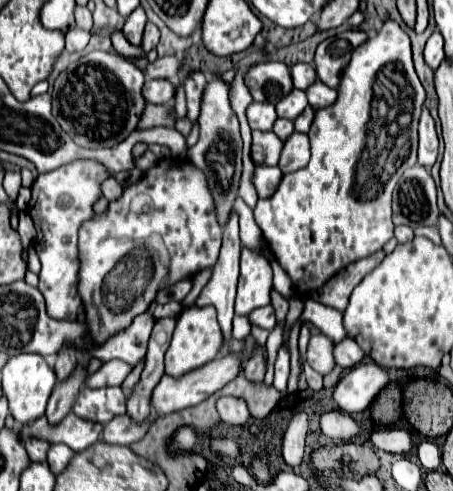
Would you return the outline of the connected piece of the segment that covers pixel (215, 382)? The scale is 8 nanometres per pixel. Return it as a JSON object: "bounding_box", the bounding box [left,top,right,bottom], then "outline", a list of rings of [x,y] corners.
{"bounding_box":[151,355,241,415],"outline":[[[225,355],[225,357],[217,357],[217,359],[209,361],[207,365],[199,367],[195,371],[189,371],[177,379],[163,375],[159,385],[151,393],[151,407],[153,407],[155,415],[169,415],[169,413],[175,413],[175,411],[181,411],[181,409],[187,409],[187,407],[193,407],[193,405],[205,401],[211,393],[219,391],[223,385],[227,385],[231,379],[235,379],[239,365],[241,365],[239,355]]]}

